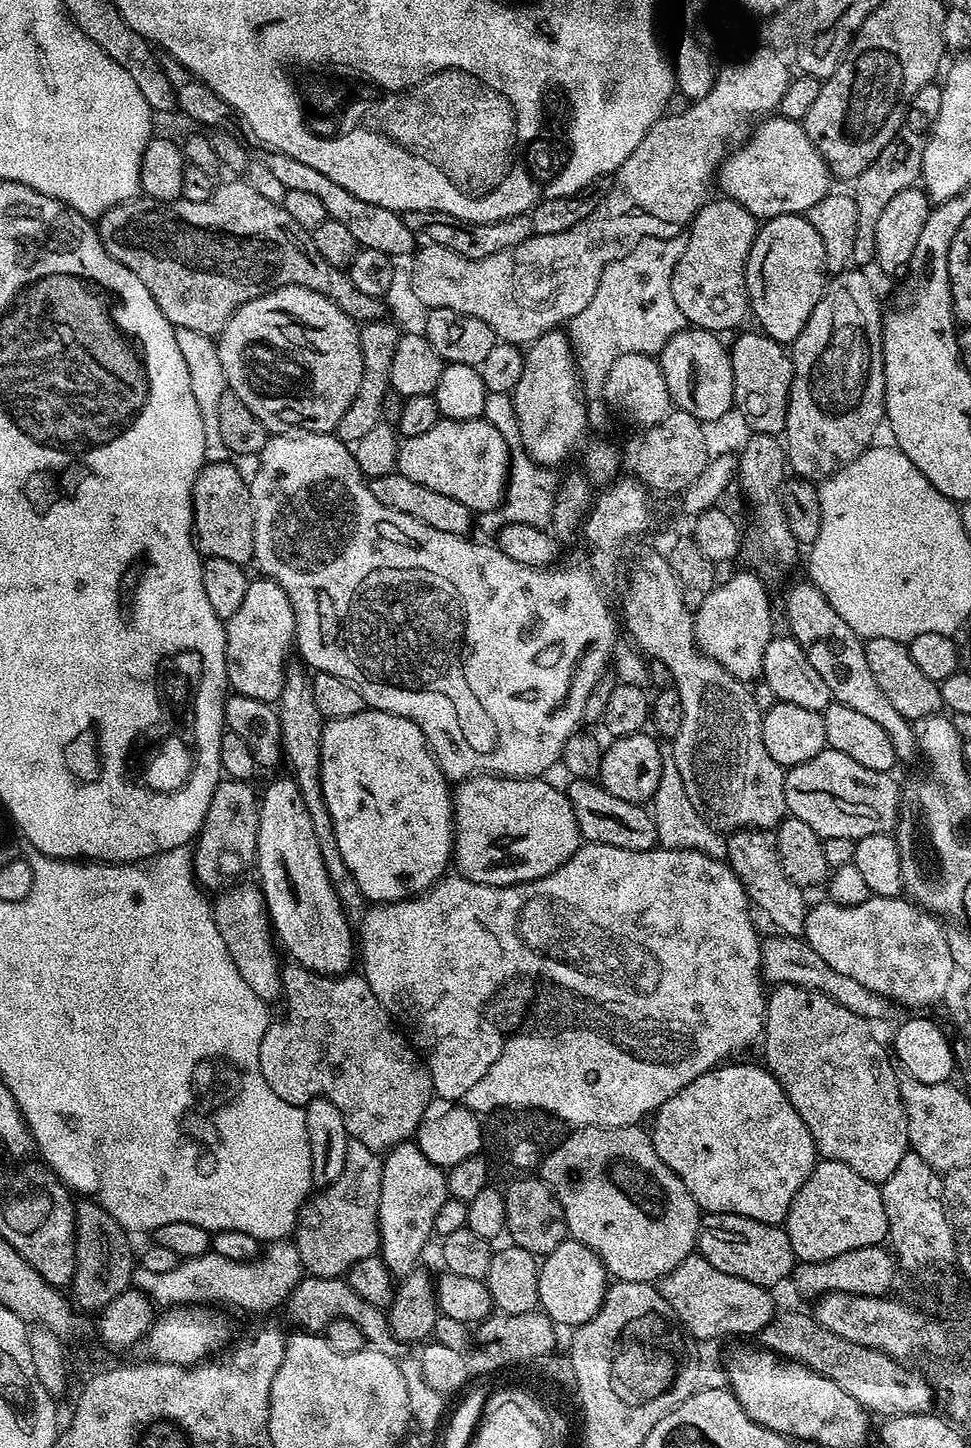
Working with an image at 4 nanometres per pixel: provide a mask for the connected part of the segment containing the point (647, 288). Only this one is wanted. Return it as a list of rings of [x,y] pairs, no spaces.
[[[687,235],[670,238],[646,238],[618,262],[610,262],[602,270],[598,290],[590,298],[590,306],[570,322],[570,339],[580,373],[582,388],[589,397],[599,397],[611,367],[623,355],[655,357],[674,334],[686,327],[682,310],[674,303],[670,278],[678,258],[686,250]]]

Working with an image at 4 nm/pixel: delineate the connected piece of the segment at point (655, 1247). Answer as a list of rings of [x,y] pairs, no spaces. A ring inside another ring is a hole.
[[[584,1126],[569,1131],[558,1147],[540,1161],[538,1176],[558,1198],[569,1237],[594,1249],[609,1277],[651,1284],[659,1282],[674,1270],[674,1266],[678,1266],[678,1262],[697,1251],[702,1209],[694,1202],[690,1190],[686,1190],[682,1178],[678,1178],[662,1158],[658,1158],[651,1135],[642,1129],[640,1126]]]

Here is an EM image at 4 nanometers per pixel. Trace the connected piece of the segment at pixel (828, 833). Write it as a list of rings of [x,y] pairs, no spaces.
[[[825,747],[810,762],[787,769],[784,773],[784,806],[787,815],[802,818],[821,840],[850,838],[857,841],[866,834],[891,833],[900,817],[901,785],[892,772],[870,770],[842,754]]]

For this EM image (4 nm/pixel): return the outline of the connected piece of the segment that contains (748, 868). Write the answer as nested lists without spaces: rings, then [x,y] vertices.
[[[742,828],[727,837],[728,855],[726,863],[735,876],[744,883],[748,891],[748,899],[768,915],[777,933],[797,938],[804,935],[804,923],[810,907],[805,889],[799,888],[790,878],[786,878],[786,870],[782,870],[782,862],[778,858],[778,850],[773,833],[759,828]]]

